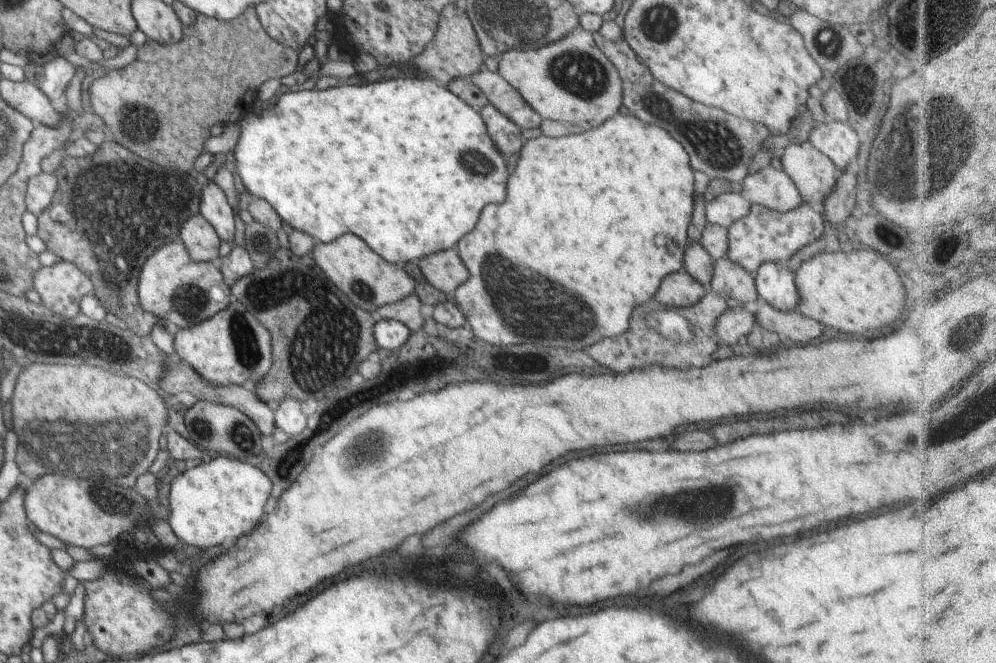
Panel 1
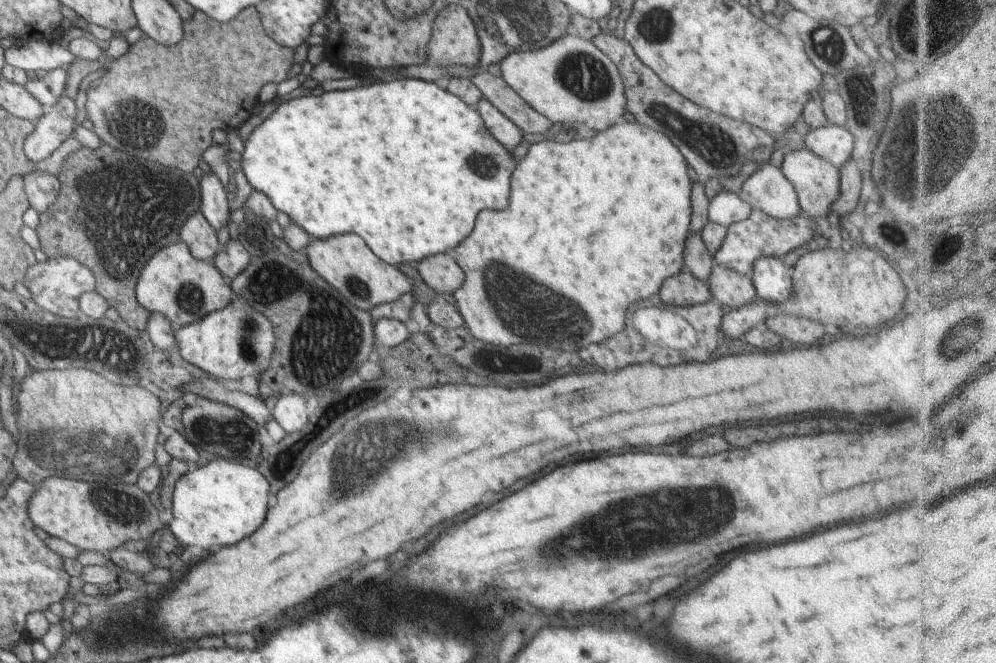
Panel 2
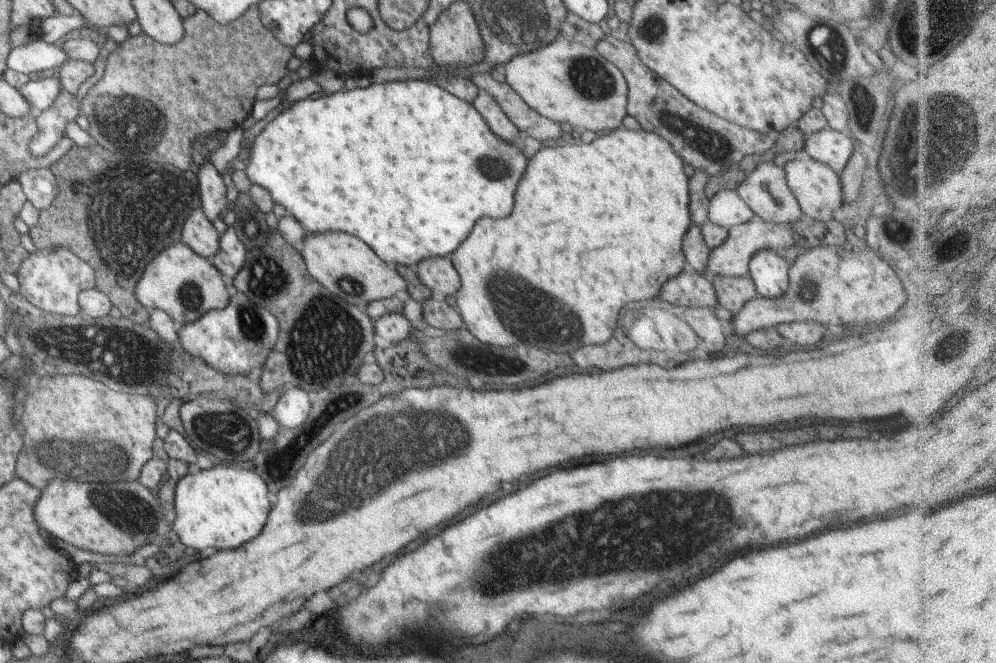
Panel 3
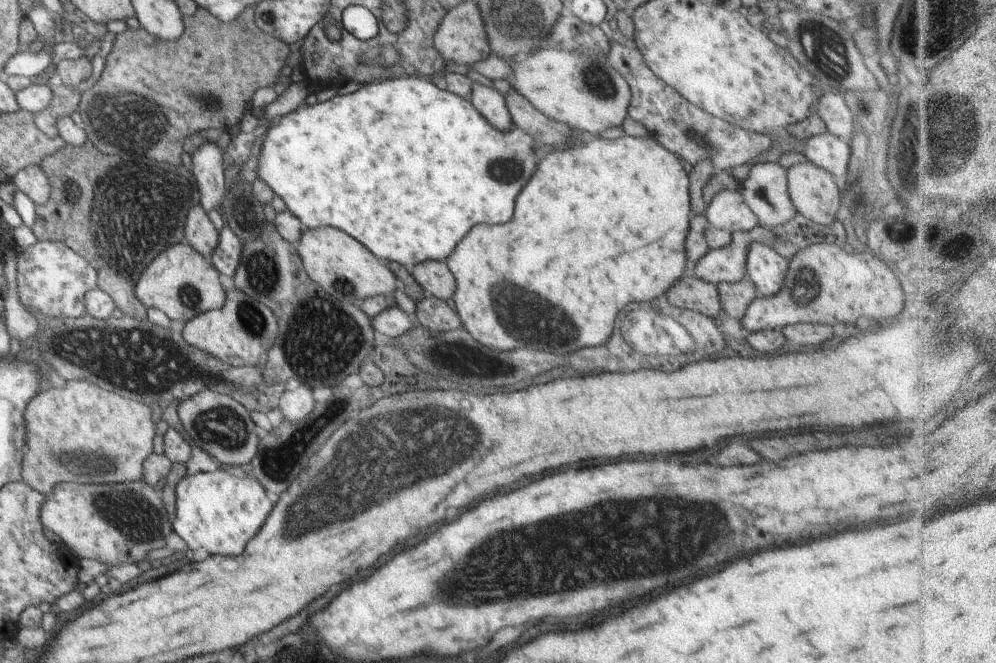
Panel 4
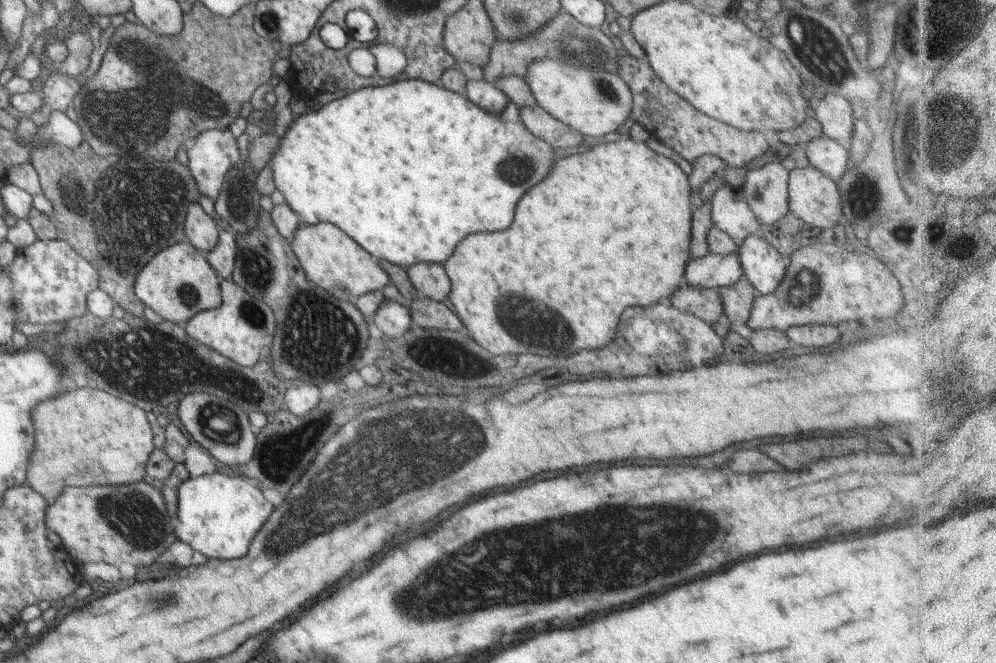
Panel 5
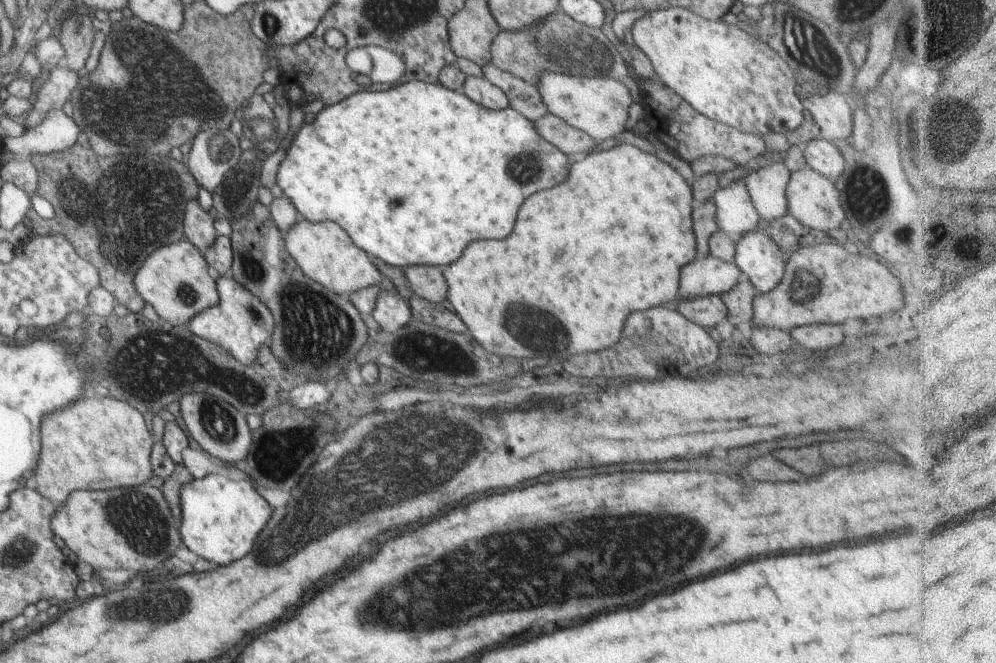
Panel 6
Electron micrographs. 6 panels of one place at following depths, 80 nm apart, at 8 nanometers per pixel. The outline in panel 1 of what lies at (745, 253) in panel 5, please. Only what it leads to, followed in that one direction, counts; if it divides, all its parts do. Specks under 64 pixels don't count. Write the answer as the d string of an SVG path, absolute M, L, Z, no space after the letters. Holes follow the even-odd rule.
M763 262L753 274L757 294L778 311L791 312L799 303L795 274L781 262Z

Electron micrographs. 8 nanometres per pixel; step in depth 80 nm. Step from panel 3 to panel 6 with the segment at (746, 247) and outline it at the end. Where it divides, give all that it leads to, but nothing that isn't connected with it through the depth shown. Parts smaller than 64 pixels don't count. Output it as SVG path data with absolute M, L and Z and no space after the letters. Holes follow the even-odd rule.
M712 255L696 259L684 266L680 274L678 299L695 299L728 292L736 286L741 270L734 262L729 263Z

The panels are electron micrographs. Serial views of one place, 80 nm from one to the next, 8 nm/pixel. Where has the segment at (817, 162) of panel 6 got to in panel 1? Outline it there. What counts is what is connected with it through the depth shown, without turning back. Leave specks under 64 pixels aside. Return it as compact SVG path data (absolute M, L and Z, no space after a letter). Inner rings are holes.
M827 120L825 123L817 123L809 134L810 144L825 154L842 171L853 167L854 160L858 154L859 135L848 122Z

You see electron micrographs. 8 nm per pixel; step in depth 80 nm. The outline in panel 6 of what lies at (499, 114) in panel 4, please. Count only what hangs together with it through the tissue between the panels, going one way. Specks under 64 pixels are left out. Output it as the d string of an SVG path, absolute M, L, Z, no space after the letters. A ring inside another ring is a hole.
M468 76L463 84L464 94L487 109L502 110L509 106L506 94L484 77Z

